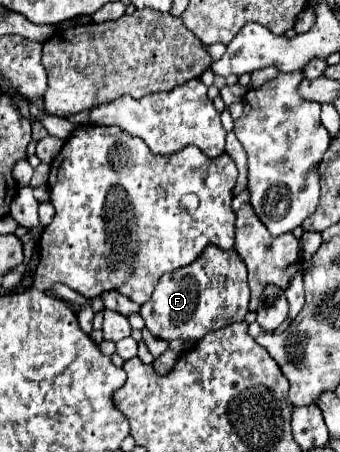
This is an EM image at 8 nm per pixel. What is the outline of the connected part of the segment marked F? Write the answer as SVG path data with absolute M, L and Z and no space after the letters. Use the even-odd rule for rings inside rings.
M209 245L191 265L175 269L171 277L163 275L151 299L141 305L145 327L159 339L173 341L199 341L215 329L223 329L235 321L243 321L249 311L249 285L247 269L235 249L223 251Z

